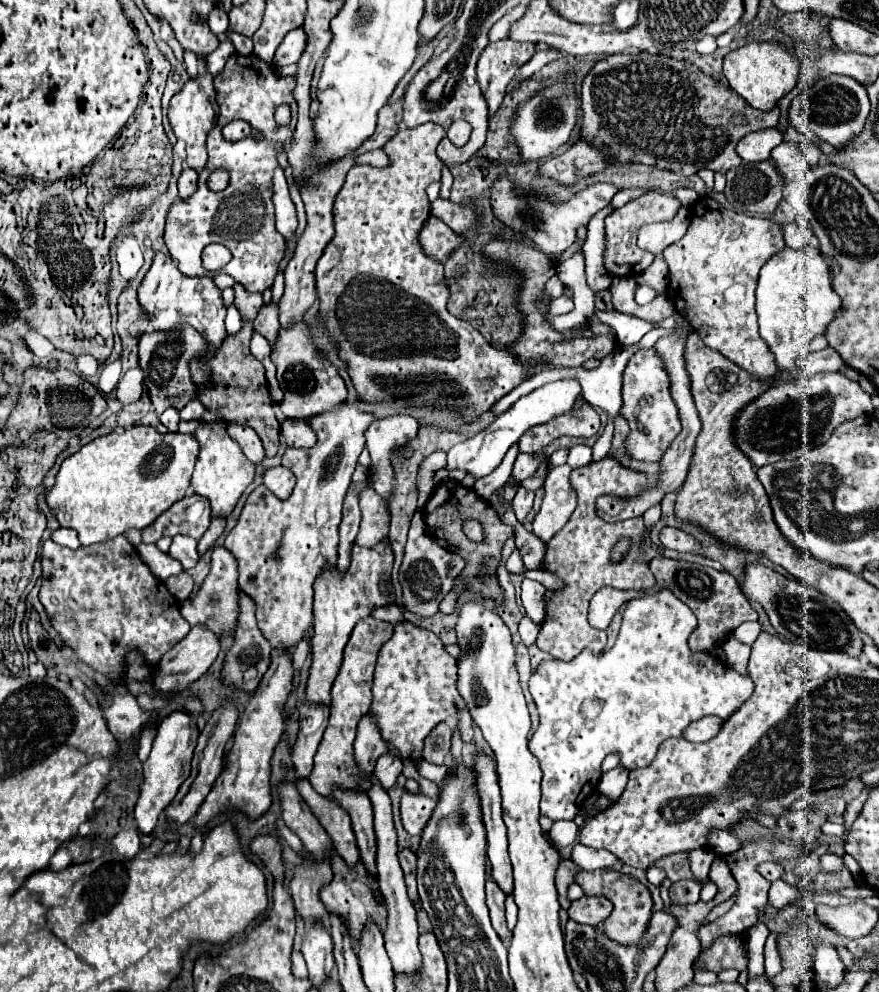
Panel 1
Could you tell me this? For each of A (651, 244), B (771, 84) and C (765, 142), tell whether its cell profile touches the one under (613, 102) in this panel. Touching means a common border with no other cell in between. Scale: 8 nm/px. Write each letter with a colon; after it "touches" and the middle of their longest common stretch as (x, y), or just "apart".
A: apart
B: touches (748, 103)
C: touches (746, 135)

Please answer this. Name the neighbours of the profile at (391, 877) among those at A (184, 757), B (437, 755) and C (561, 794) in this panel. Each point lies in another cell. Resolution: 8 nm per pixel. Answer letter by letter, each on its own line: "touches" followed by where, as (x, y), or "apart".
A: apart
B: apart
C: apart

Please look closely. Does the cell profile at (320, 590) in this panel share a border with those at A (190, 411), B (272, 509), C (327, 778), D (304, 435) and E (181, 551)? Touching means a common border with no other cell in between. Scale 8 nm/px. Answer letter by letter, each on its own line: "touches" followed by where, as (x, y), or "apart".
A: apart
B: touches (312, 599)
C: touches (343, 658)
D: apart
E: apart

